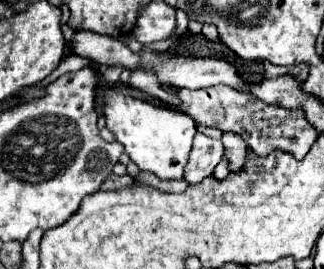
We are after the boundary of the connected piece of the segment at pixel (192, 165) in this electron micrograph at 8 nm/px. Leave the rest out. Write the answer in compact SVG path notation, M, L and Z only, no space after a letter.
M197 133L189 155L189 167L185 169L185 181L199 183L205 177L209 177L217 167L217 163L223 159L223 155L225 155L225 149L221 141L211 139L203 133Z

